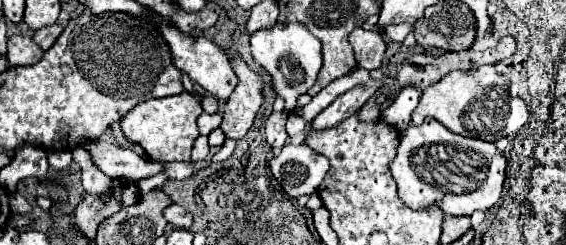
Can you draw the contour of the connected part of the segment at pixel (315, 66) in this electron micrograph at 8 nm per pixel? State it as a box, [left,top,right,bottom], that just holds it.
[251,22,321,112]

